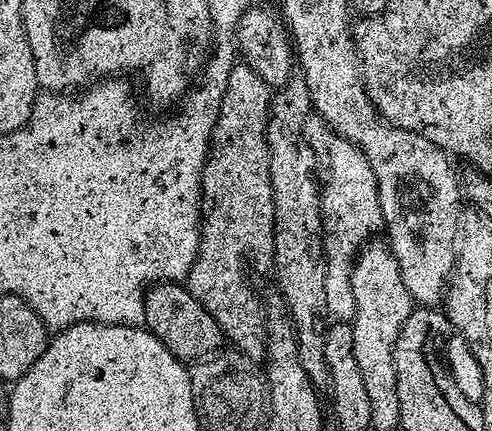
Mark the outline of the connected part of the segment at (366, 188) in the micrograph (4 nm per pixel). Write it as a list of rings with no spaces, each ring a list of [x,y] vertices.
[[[312,113],[304,121],[304,137],[312,145],[322,188],[322,250],[326,253],[324,290],[328,313],[331,320],[350,321],[356,313],[356,296],[352,293],[354,260],[384,227],[376,177],[359,147],[338,135],[318,114]]]

